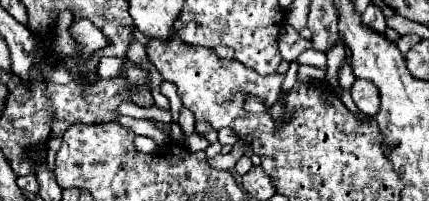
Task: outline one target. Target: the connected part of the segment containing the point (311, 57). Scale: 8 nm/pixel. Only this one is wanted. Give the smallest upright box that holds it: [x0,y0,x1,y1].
[297,48,327,70]

